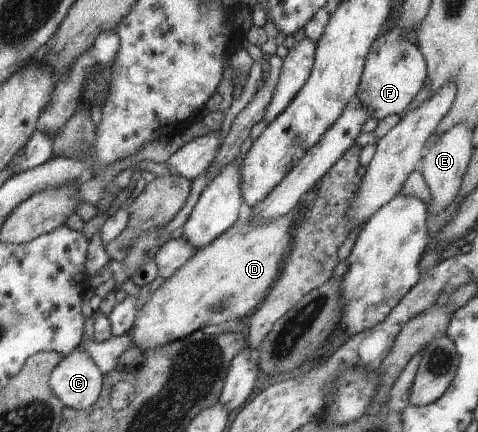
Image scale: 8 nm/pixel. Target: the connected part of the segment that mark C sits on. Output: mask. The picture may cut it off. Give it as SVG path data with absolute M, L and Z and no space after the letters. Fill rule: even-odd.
M76 348L52 370L49 384L64 407L85 410L98 401L103 374L86 351Z

